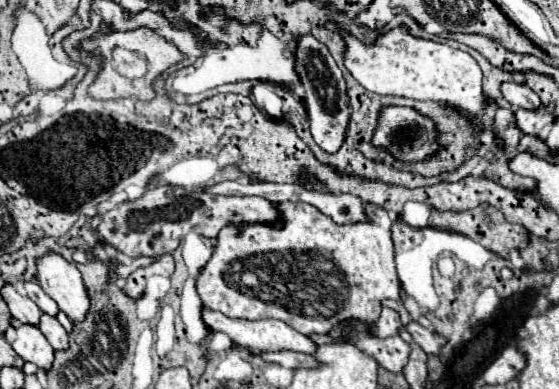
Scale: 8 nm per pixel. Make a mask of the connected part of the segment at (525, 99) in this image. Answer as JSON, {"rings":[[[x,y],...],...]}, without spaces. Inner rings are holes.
{"rings":[[[503,83],[501,85],[501,93],[503,93],[505,101],[509,101],[509,105],[515,105],[515,107],[521,107],[521,109],[529,109],[529,111],[541,107],[541,99],[527,85]]]}

